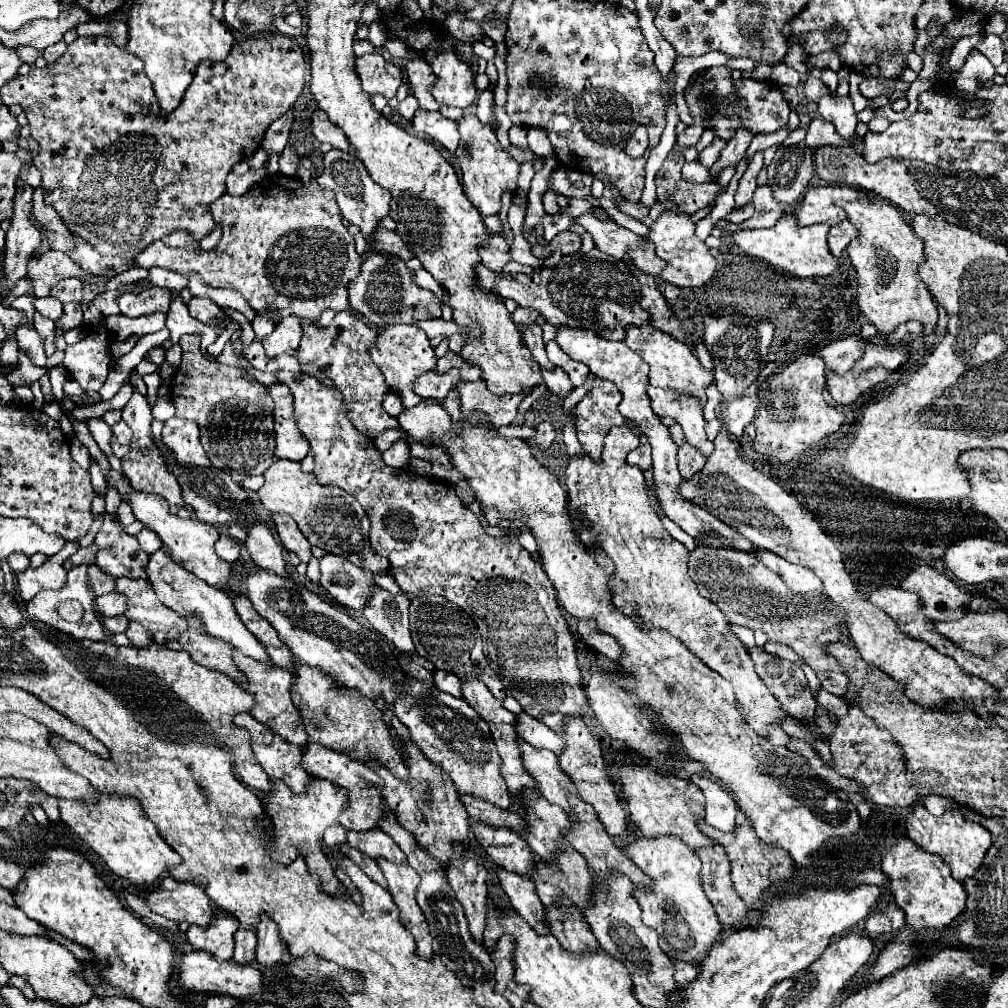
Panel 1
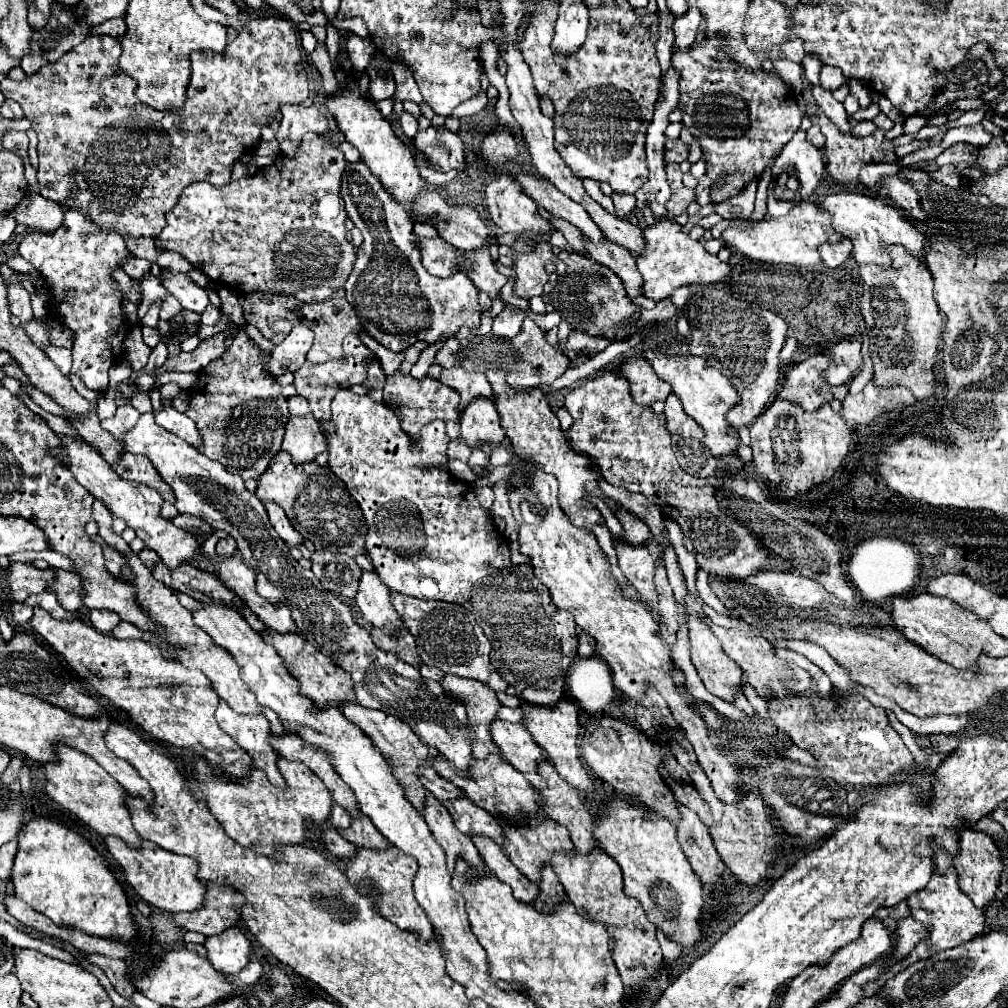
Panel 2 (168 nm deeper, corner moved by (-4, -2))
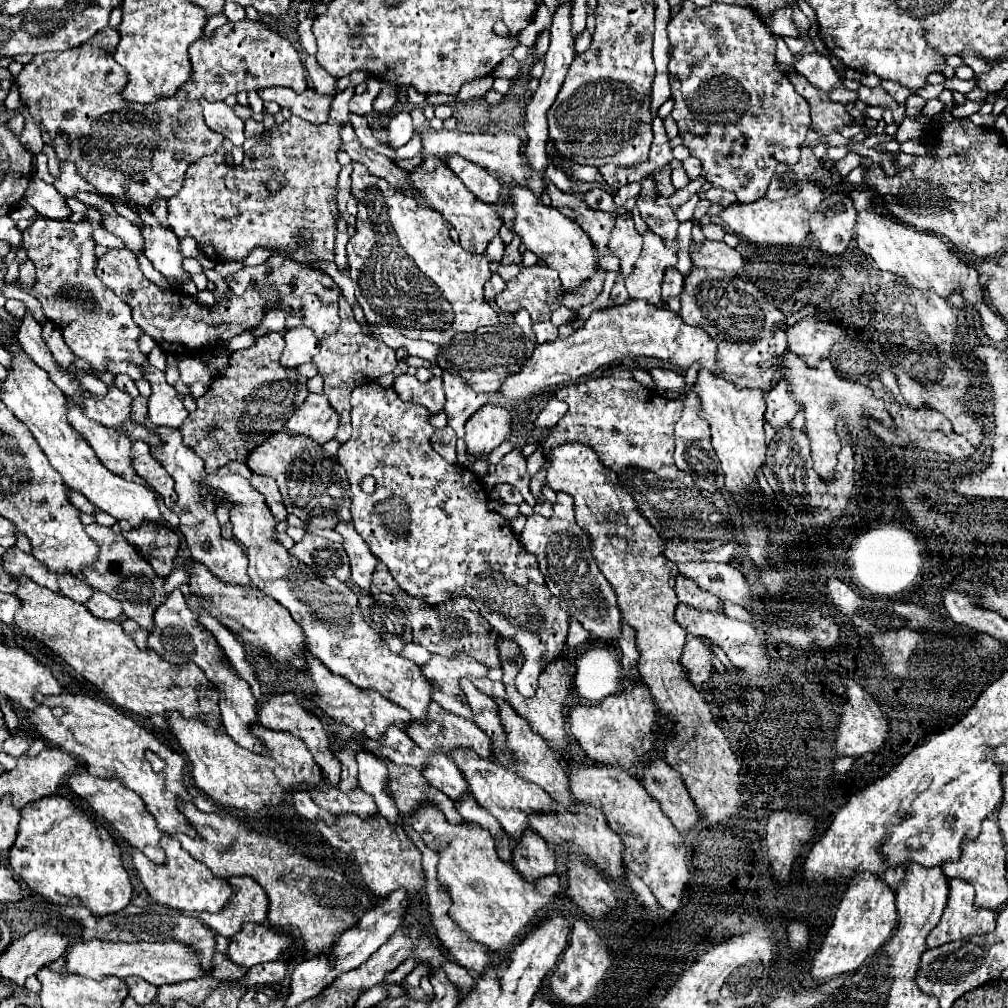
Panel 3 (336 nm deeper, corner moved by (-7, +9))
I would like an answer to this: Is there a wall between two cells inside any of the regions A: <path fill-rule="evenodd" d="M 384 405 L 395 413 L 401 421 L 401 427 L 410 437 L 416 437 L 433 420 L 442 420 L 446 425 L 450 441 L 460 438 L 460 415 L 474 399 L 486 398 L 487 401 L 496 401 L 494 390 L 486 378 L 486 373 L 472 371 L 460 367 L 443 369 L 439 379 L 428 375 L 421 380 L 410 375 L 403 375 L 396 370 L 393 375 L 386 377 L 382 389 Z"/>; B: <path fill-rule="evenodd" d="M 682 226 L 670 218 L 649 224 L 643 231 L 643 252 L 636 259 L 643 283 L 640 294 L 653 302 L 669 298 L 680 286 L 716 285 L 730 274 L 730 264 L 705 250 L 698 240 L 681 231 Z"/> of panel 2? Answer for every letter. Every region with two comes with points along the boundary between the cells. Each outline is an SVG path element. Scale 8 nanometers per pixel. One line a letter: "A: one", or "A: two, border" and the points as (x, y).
A: two, border (438, 380), (458, 395), (458, 404), (455, 410), (460, 414)
B: one

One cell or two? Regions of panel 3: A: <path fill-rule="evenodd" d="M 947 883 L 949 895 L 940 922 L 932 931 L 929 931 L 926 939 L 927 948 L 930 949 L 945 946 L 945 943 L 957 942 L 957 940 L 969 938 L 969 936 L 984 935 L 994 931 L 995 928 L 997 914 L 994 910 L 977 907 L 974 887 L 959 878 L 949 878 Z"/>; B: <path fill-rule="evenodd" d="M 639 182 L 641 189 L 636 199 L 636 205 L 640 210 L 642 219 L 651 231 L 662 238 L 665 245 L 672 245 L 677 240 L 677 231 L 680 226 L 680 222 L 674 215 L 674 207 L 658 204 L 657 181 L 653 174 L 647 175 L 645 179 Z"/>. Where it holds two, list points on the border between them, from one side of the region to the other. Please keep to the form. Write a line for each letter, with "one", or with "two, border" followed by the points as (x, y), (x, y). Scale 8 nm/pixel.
A: one
B: one

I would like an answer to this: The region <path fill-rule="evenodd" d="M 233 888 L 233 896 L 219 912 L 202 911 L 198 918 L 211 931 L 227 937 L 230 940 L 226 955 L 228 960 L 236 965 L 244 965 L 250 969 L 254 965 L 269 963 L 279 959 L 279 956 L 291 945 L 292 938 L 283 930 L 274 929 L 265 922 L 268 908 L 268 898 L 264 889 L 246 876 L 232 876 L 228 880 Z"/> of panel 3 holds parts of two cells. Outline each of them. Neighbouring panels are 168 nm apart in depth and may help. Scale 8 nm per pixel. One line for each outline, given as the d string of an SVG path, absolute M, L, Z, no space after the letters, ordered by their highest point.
M232 876L228 880L233 896L219 912L202 911L198 918L211 931L223 937L238 934L242 924L265 924L268 898L264 889L246 876Z
M267 923L242 924L238 934L229 939L230 944L226 951L228 960L248 969L278 960L292 943L289 933L274 929Z

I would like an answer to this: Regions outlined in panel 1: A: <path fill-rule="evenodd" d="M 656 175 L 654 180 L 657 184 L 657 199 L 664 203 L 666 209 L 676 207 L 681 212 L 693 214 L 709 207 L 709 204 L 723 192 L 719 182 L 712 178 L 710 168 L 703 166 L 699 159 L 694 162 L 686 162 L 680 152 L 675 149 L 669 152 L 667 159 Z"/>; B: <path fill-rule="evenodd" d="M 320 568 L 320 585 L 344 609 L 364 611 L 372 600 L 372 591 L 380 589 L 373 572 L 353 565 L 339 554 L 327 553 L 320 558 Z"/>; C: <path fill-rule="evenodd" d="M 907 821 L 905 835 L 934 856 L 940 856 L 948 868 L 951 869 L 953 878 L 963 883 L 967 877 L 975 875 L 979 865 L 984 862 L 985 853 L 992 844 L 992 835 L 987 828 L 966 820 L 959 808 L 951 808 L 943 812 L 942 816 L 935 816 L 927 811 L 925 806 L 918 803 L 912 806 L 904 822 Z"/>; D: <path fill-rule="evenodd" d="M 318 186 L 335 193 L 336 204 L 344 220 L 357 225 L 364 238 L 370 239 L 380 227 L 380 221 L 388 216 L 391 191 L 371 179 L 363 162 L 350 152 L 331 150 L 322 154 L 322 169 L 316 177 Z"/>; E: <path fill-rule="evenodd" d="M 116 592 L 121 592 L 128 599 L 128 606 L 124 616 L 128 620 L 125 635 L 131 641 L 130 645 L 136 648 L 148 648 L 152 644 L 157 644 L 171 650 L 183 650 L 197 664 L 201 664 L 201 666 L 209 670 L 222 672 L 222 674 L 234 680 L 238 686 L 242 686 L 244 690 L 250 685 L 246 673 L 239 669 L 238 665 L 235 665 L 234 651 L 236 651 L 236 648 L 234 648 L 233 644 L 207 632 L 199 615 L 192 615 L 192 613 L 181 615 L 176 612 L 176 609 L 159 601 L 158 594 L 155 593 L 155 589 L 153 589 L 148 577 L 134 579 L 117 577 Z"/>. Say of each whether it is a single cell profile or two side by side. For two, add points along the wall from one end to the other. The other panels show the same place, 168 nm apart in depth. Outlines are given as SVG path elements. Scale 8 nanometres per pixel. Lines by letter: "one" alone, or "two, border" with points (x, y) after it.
A: two, border (686, 162), (681, 167), (681, 174), (689, 181), (701, 183), (714, 179)
B: one
C: one
D: one
E: one

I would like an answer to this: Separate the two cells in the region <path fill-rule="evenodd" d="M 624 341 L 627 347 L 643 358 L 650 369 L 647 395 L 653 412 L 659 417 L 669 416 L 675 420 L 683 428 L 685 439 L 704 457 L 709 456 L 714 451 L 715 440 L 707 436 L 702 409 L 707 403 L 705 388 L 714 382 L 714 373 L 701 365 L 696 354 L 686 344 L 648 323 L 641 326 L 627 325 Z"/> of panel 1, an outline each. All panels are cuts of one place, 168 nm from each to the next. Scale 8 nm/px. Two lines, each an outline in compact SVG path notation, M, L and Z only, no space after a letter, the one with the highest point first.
M648 323L641 326L627 325L624 329L624 341L627 347L641 356L643 361L648 365L650 369L648 373L650 386L671 388L673 391L694 396L694 398L699 399L701 405L707 403L705 388L714 382L714 373L707 371L701 365L696 354L686 344L672 338L670 334L666 334L662 330L650 326Z
M647 387L653 412L659 417L670 417L683 428L685 439L707 457L714 451L715 440L708 438L703 407L699 399L671 388Z

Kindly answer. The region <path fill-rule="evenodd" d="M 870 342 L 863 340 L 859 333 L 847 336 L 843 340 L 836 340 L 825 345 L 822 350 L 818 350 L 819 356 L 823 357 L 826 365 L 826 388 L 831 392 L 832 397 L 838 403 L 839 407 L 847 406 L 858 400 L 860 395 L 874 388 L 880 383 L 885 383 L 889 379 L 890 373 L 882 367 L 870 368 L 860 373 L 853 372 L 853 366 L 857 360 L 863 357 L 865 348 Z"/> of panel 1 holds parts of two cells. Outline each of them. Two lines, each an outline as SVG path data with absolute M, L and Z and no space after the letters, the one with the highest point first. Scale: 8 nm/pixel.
M859 333L847 336L843 340L836 340L818 350L819 356L823 357L826 369L843 374L852 370L855 362L863 357L865 348L870 342L863 340Z
M882 367L870 368L855 373L852 370L839 374L826 369L826 388L839 407L847 406L858 400L860 395L889 379L890 373Z

